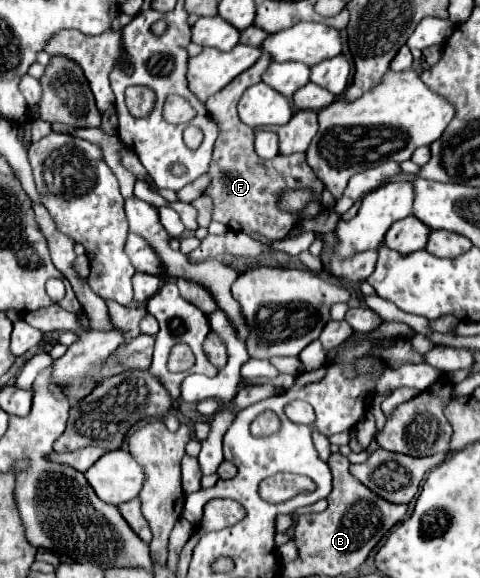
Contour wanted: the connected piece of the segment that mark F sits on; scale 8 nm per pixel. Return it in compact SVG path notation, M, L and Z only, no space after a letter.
M261 52L261 58L243 74L239 74L227 88L223 88L219 94L211 96L205 106L209 110L209 114L215 118L215 122L219 122L219 138L215 142L215 150L213 150L213 160L211 160L211 168L209 174L213 176L211 186L205 190L205 194L209 194L213 198L213 220L223 222L227 228L235 230L235 232L259 232L271 240L283 240L289 230L295 224L295 216L291 220L289 214L281 212L277 208L277 198L283 190L287 188L313 188L317 194L323 192L323 182L317 180L315 172L311 170L309 174L309 166L305 162L305 154L291 154L291 156L283 156L279 154L273 160L263 160L259 158L255 148L253 148L253 128L245 126L239 120L237 114L237 102L241 98L241 94L257 84L263 76L263 72L269 68L271 64L271 56L267 52Z

